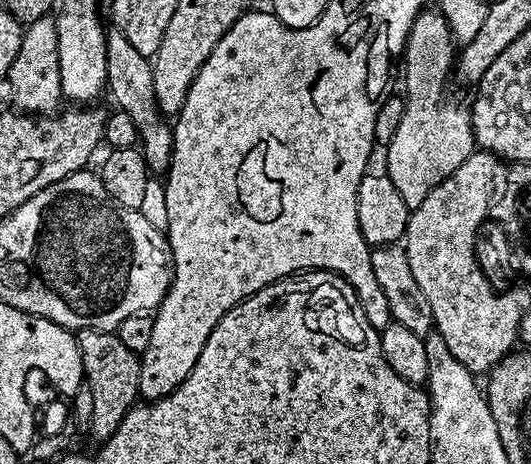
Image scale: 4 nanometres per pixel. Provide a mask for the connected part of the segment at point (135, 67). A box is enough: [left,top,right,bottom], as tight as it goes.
[107,30,175,173]

